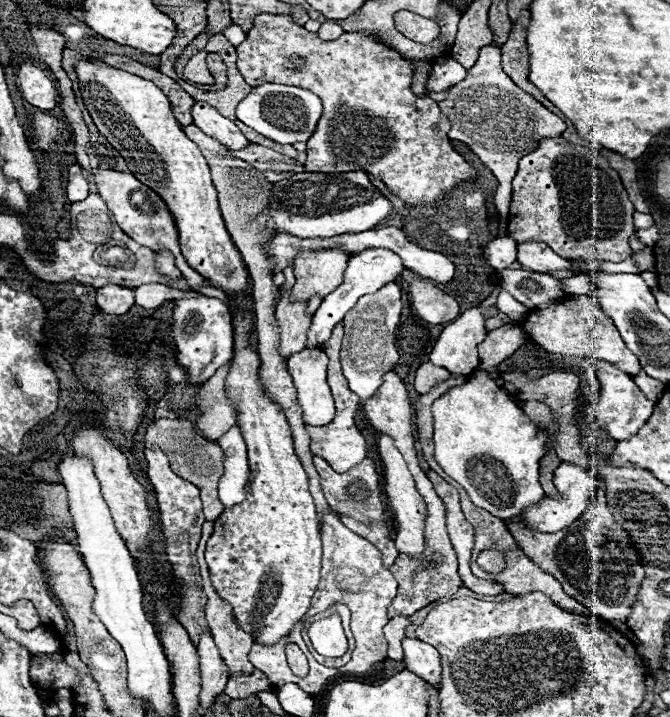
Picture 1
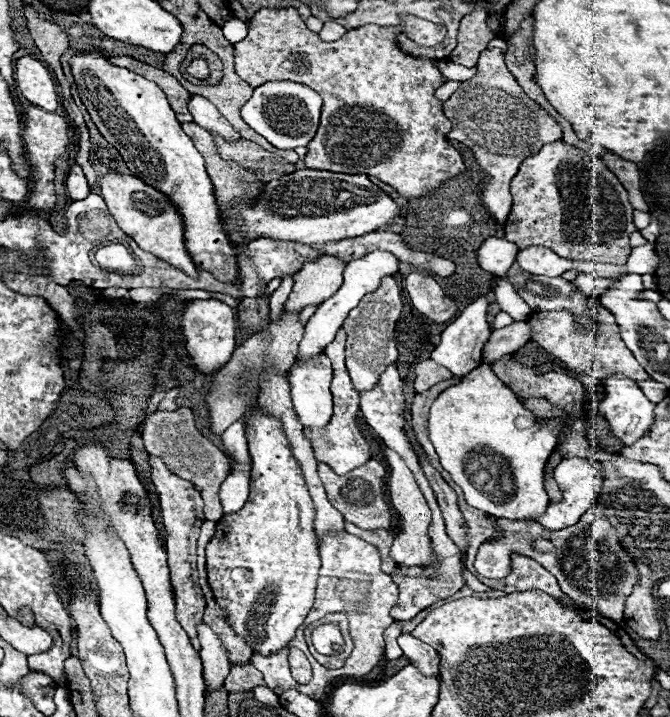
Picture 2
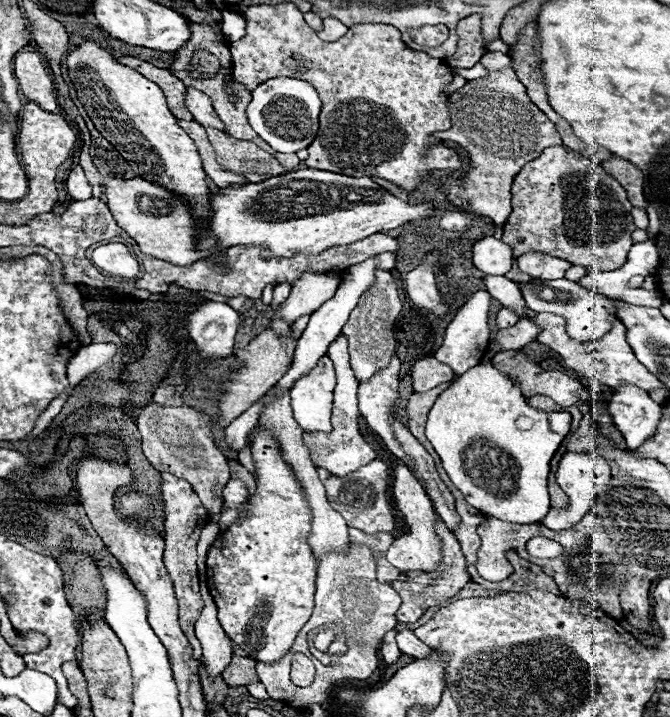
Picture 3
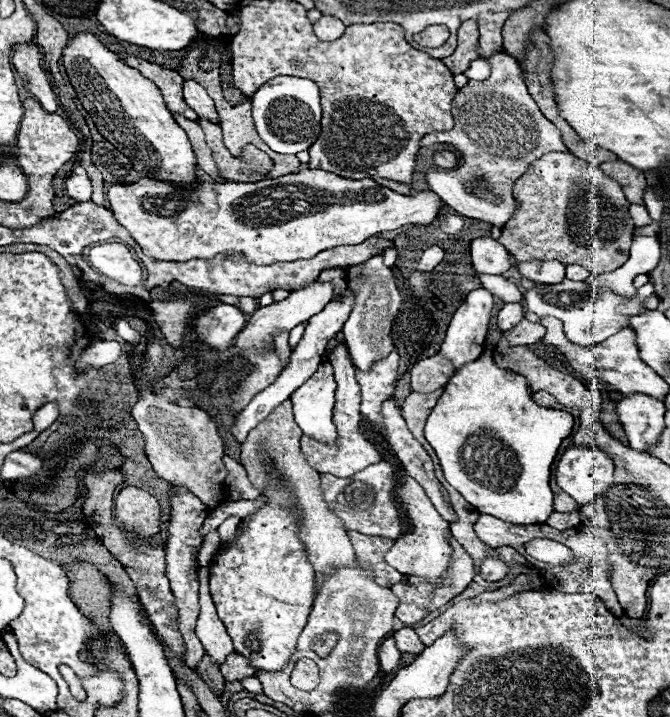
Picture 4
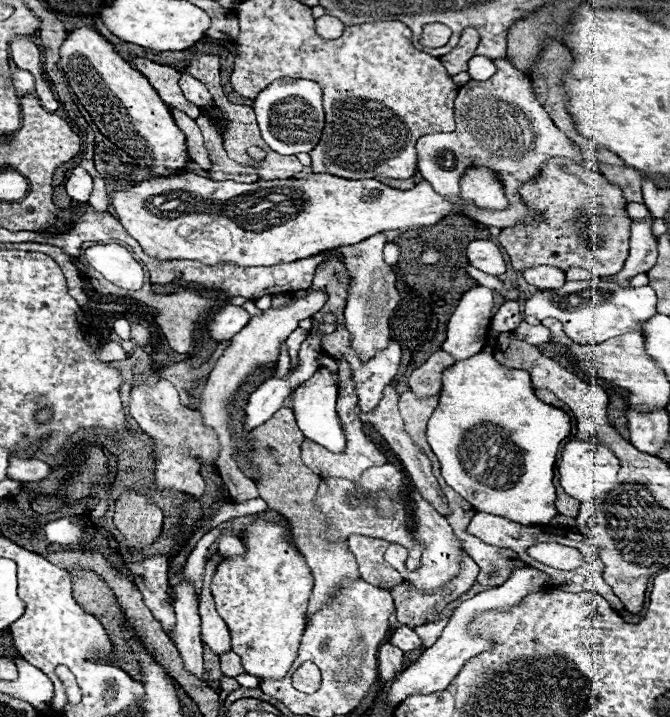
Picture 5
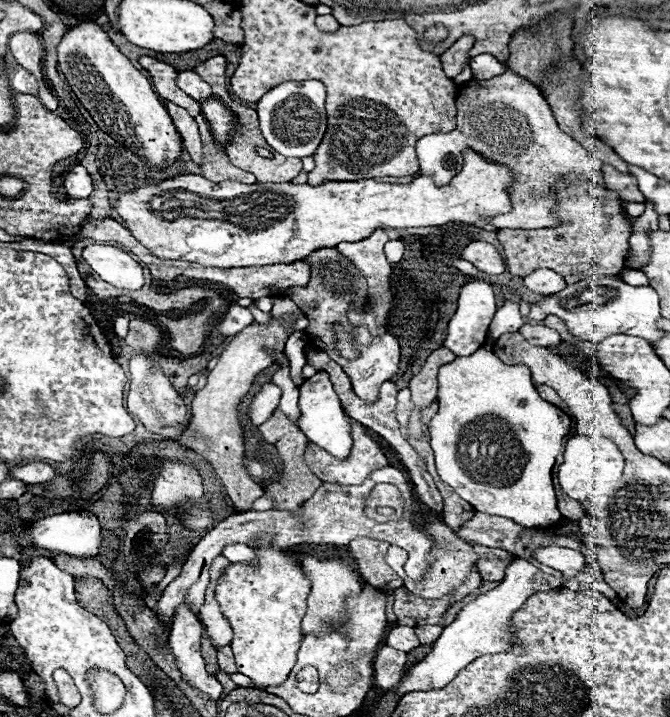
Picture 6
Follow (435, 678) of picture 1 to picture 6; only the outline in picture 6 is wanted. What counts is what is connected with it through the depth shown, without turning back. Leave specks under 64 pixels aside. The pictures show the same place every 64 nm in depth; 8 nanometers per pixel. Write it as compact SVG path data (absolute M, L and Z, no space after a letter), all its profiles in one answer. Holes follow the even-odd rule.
M394 626L386 636L386 644L396 650L402 650L402 652L410 652L420 646L412 626Z

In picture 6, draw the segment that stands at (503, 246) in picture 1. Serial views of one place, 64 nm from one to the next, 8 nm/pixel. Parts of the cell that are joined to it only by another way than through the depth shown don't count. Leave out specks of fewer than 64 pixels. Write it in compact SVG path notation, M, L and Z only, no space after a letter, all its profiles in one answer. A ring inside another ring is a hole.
M476 240L476 242L470 242L464 250L462 250L462 258L472 262L478 270L486 272L486 274L502 274L506 268L504 268L504 260L502 256L498 254L498 250L488 244L488 242L482 242L482 240Z

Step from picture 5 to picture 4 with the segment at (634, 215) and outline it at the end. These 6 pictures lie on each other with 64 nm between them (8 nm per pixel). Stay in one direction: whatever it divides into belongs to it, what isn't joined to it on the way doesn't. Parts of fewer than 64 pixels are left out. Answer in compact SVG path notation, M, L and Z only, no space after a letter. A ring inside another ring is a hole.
M632 204L632 206L630 206L630 216L632 216L632 220L634 220L634 224L636 224L638 228L648 226L648 224L652 222L650 216L648 216L648 212L646 212L646 208L644 208L644 206L638 206L638 204Z

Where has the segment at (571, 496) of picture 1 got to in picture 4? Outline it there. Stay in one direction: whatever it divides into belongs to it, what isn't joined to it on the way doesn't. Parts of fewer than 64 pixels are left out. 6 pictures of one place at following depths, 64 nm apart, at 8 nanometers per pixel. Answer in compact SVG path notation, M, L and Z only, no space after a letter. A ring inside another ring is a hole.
M568 448L560 462L558 462L558 468L556 468L556 482L558 486L568 492L576 504L578 504L578 510L576 512L570 512L570 514L556 514L554 522L546 522L548 526L556 528L556 530L568 530L568 528L574 528L580 524L580 514L584 510L586 504L590 504L596 496L604 494L614 482L612 482L612 474L614 474L614 462L600 450L600 448Z

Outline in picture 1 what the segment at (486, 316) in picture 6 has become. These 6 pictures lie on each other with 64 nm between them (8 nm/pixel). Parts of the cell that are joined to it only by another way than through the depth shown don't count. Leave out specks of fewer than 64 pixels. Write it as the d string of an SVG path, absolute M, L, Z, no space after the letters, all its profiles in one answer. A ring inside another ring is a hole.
M476 306L466 310L442 330L430 354L430 362L434 366L446 368L450 374L472 374L478 368L478 344L486 338L486 332L488 330L484 328L484 316L480 314L480 308Z

